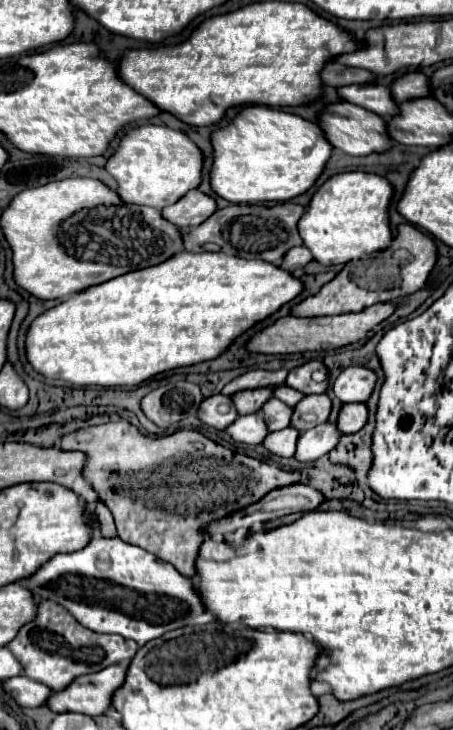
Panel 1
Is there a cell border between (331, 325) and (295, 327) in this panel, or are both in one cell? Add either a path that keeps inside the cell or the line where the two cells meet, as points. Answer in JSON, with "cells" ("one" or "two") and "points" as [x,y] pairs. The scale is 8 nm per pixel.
{"cells":"one","points":[[314,336]]}

